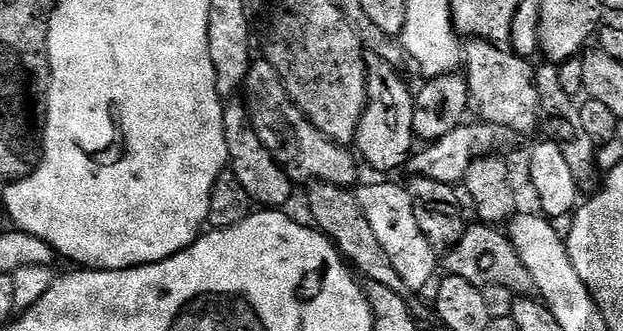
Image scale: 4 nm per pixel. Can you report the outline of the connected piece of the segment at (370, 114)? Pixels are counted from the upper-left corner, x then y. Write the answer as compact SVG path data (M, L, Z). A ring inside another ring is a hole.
M366 54L366 107L358 125L357 153L374 170L398 170L407 165L416 146L412 128L414 97L398 76L399 71L375 54Z

